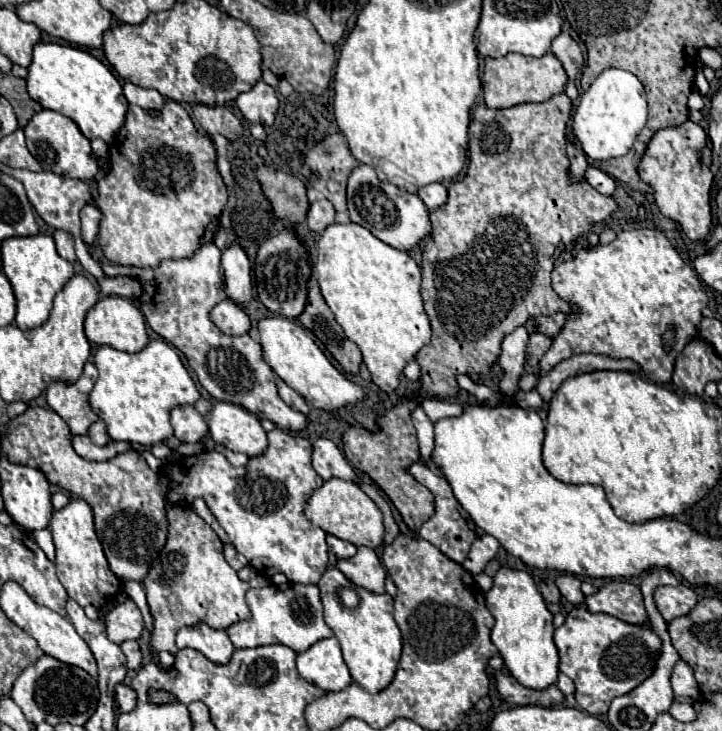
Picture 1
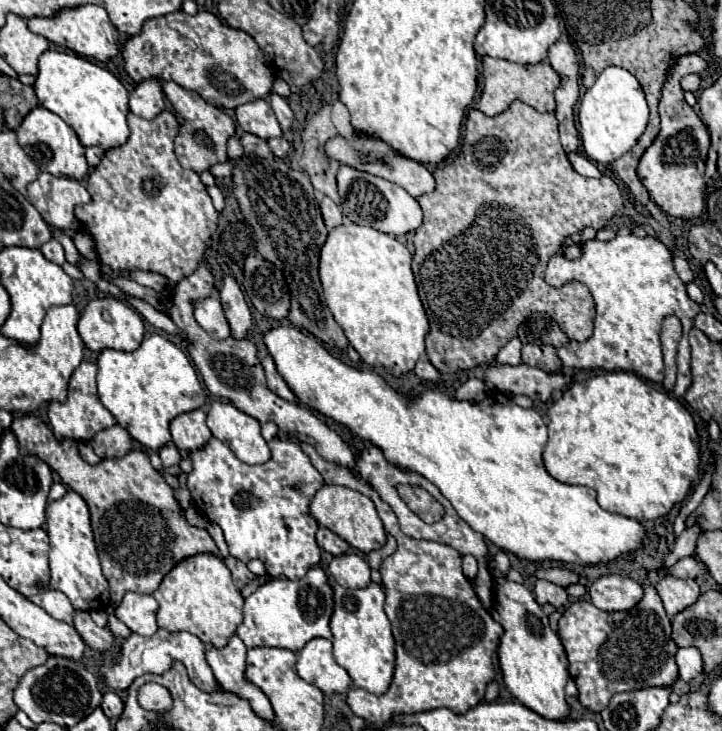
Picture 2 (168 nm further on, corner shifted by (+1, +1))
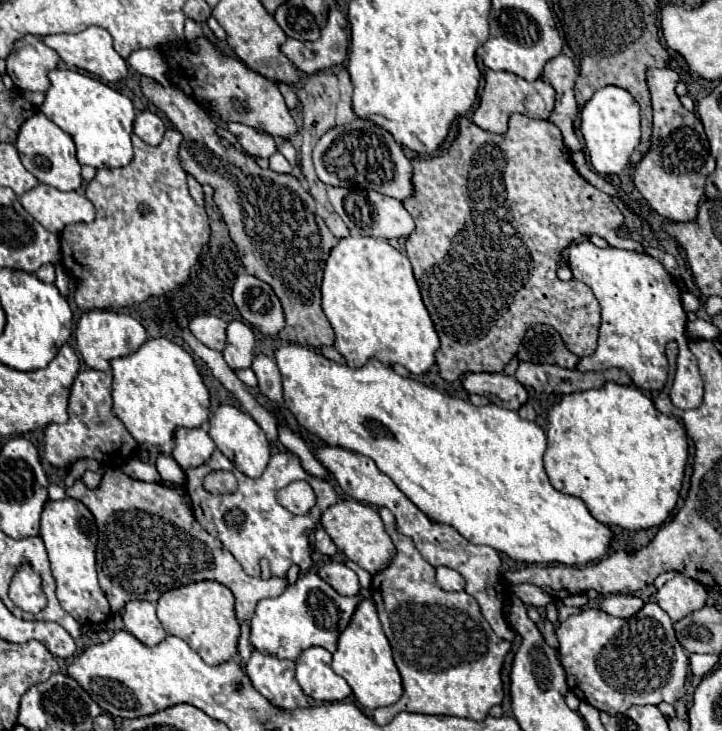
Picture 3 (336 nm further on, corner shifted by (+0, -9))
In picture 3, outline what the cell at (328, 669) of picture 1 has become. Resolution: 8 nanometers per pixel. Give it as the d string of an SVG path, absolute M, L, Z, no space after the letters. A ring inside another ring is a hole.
M309 647L297 659L297 681L315 701L345 701L351 687L331 669L331 653L323 647Z

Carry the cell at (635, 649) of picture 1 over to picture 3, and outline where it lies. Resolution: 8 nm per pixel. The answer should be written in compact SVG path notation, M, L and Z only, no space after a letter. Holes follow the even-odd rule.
M645 603L645 607L643 607L639 613L635 613L633 617L629 617L629 619L611 617L611 615L603 613L601 609L589 609L589 607L585 607L581 613L571 615L567 621L563 621L563 623L559 625L559 629L557 629L557 639L559 639L559 659L561 659L561 665L563 665L565 671L567 671L567 685L569 685L569 689L571 689L581 701L587 701L589 705L597 707L597 709L603 711L603 713L617 715L617 713L627 711L627 709L633 707L633 705L659 705L661 701L665 701L665 703L675 703L675 701L681 699L683 693L685 693L685 677L687 677L687 667L689 667L689 665L687 665L687 655L685 655L685 649L681 647L681 643L679 643L677 637L675 637L673 621L669 619L669 615L667 615L657 603Z

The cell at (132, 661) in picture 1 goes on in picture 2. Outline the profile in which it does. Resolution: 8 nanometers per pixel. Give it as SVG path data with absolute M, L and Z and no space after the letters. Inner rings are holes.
M108 613L108 629L110 629L116 637L120 637L120 639L128 637L128 633L130 633L130 629L128 629L114 613Z

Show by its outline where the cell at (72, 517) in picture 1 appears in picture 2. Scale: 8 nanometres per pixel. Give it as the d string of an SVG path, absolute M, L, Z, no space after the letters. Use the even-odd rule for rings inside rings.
M68 491L62 499L50 501L46 507L46 533L50 537L50 587L62 591L78 611L106 609L110 605L108 581L102 575L100 559L94 545L94 535L90 527L90 511L86 501Z

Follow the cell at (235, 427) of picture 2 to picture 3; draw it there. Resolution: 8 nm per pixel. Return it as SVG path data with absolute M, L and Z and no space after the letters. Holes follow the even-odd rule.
M221 405L211 421L209 421L209 435L211 439L215 441L217 449L227 457L231 459L231 463L241 471L245 473L247 477L259 477L267 463L269 463L269 443L265 439L265 433L261 431L261 427L253 421L251 415L247 413L241 413L237 407L231 407L231 405Z

